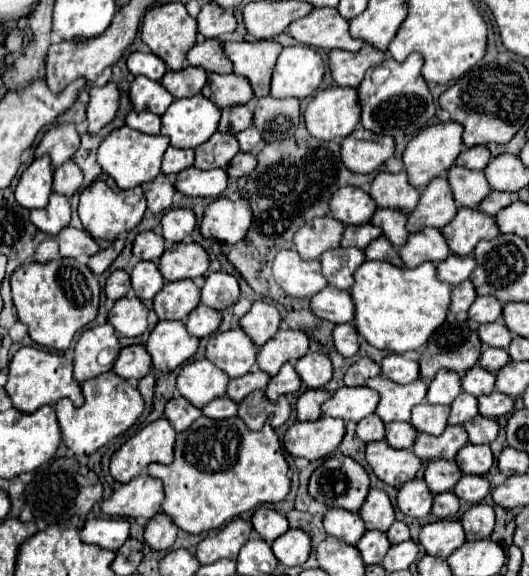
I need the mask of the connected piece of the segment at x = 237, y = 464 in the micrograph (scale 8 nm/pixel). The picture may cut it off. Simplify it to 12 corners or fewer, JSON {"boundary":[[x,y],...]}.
{"boundary":[[197,418],[177,434],[161,512],[215,530],[289,492],[267,422]]}

